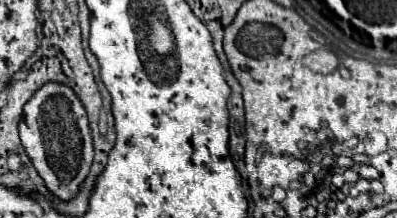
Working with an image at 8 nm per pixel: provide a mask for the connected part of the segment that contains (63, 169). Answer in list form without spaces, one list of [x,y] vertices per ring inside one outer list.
[[[45,82],[41,88],[37,88],[35,94],[23,106],[23,118],[19,122],[19,136],[21,136],[23,148],[27,150],[31,162],[35,164],[39,176],[45,180],[51,194],[55,194],[61,200],[73,198],[79,192],[81,182],[87,178],[91,162],[93,162],[93,140],[91,140],[89,120],[75,90],[61,82]]]

